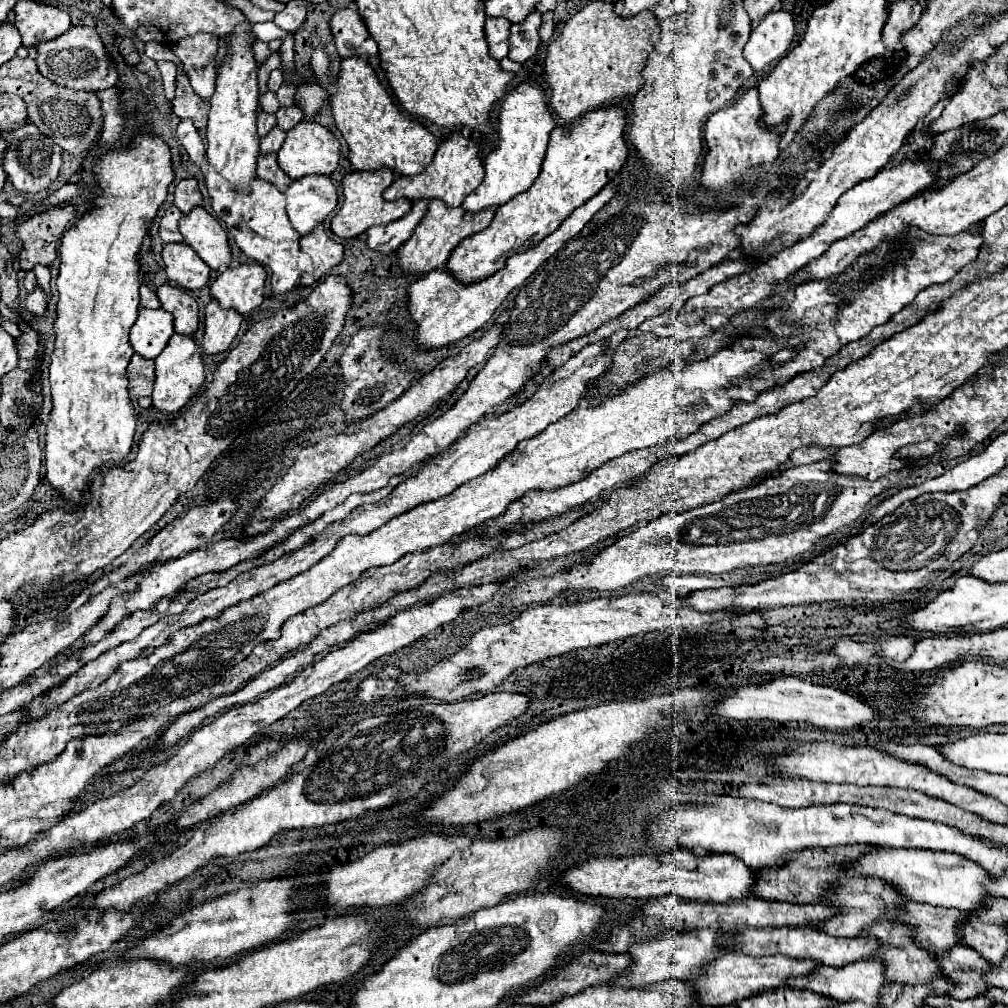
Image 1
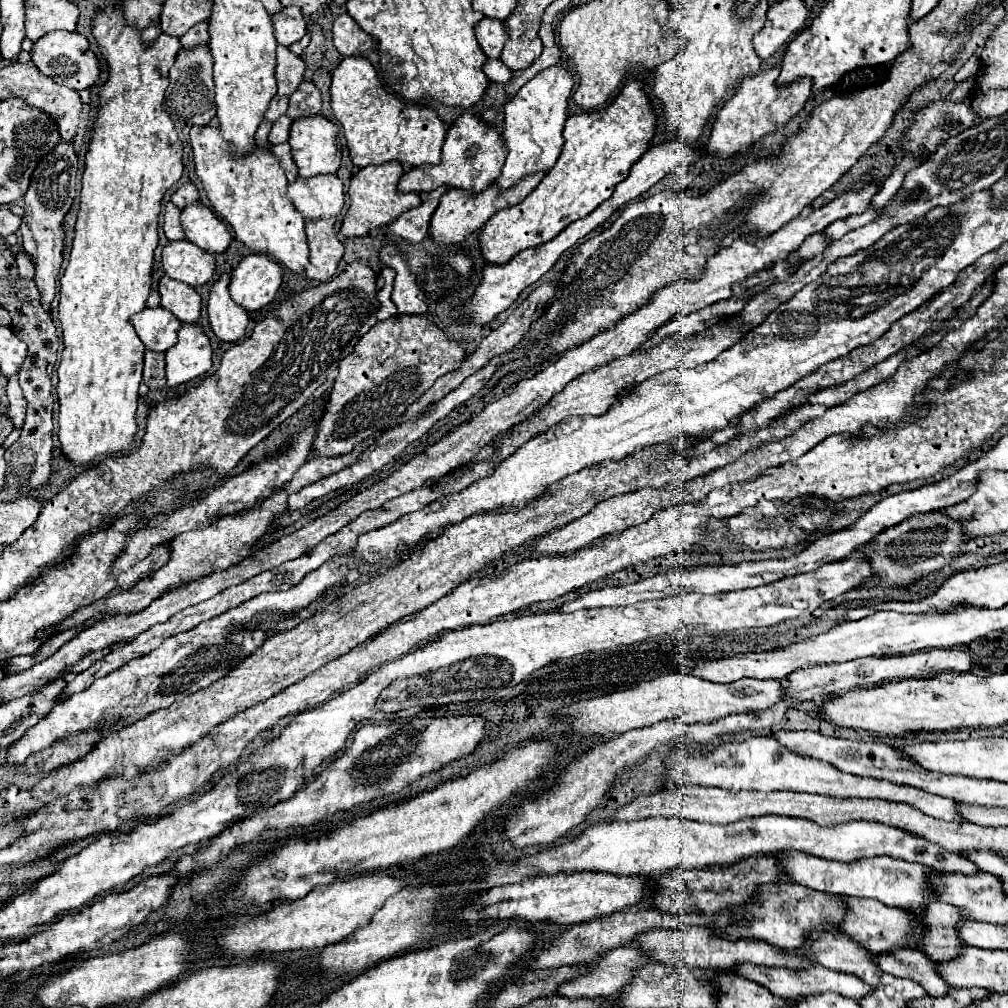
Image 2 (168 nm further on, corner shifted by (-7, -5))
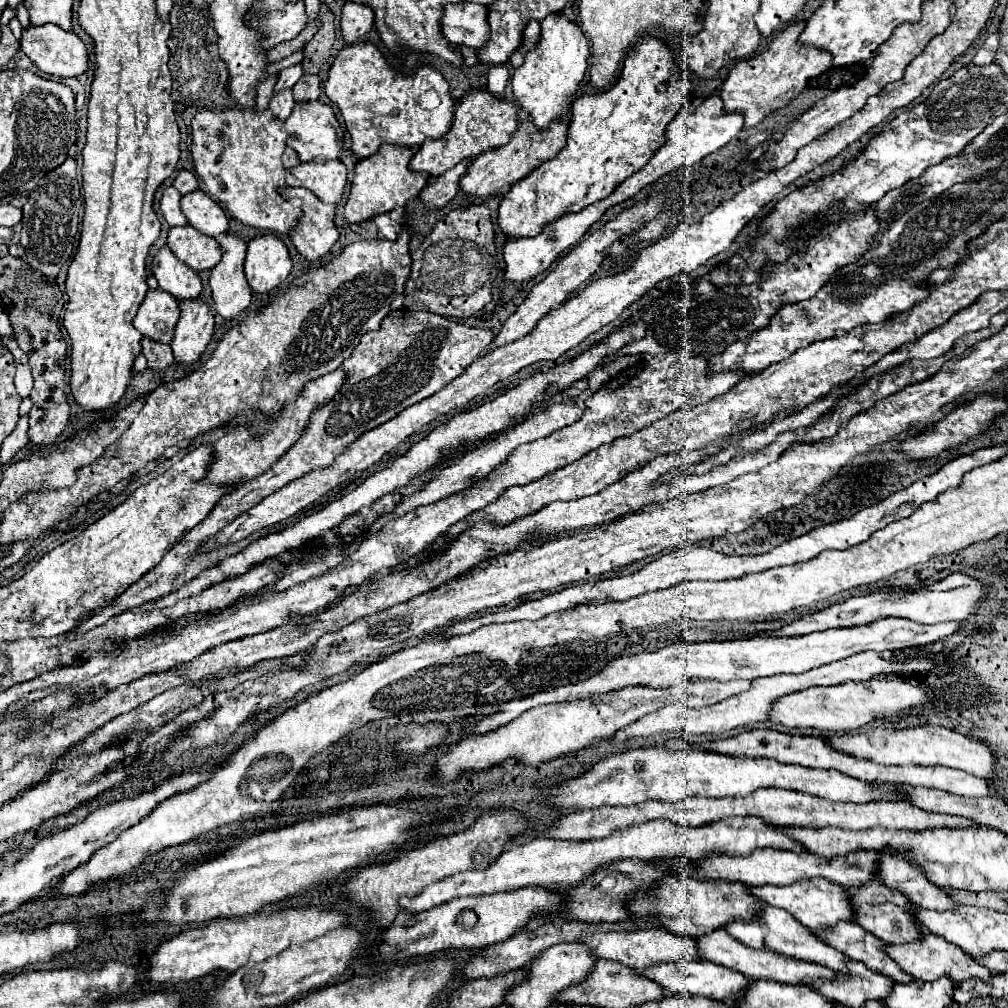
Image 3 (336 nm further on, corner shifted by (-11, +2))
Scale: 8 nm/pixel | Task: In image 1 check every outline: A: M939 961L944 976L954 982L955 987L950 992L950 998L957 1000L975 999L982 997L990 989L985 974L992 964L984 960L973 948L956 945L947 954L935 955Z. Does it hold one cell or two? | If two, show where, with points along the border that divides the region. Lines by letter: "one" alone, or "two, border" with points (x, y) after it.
A: one

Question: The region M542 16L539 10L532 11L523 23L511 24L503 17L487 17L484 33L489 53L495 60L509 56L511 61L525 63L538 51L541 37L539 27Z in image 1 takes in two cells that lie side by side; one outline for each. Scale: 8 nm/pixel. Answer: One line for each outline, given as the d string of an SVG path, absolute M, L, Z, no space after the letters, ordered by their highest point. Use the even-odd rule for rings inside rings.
M539 10L532 11L523 23L512 24L509 36L509 59L518 63L525 63L538 51L541 37L539 27L542 23L542 16Z
M487 17L484 22L489 53L495 60L501 60L508 56L511 25L510 21L503 17Z

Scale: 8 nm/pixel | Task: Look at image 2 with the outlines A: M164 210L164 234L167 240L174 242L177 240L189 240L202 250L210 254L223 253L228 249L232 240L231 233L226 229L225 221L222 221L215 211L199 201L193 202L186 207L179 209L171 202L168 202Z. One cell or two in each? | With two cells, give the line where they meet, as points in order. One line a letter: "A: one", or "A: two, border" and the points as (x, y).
A: two, border (181, 209), (179, 222), (185, 239)

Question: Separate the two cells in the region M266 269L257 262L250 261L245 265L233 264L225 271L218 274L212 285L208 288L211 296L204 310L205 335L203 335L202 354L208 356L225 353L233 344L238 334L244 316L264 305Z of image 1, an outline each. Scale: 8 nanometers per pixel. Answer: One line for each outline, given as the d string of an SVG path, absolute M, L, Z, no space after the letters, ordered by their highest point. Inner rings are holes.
M250 261L245 265L233 264L225 271L218 274L212 285L208 288L211 291L210 299L217 301L222 309L234 309L241 316L251 315L253 312L264 305L265 279L267 278L266 269L257 262Z
M209 299L204 310L205 335L203 335L202 354L208 356L225 353L233 344L244 316L234 309L222 309L217 301Z

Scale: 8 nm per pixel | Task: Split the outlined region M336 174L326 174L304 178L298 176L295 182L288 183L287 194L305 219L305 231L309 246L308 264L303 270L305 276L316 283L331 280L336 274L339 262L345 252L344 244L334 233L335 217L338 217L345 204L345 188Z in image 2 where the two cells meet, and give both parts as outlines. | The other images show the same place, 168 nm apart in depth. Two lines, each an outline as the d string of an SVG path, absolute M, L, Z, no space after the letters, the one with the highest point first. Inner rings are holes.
M336 174L304 178L288 183L287 194L305 221L338 217L345 204L345 188Z
M335 217L305 221L309 246L305 276L316 283L331 280L345 252L344 244L334 233Z

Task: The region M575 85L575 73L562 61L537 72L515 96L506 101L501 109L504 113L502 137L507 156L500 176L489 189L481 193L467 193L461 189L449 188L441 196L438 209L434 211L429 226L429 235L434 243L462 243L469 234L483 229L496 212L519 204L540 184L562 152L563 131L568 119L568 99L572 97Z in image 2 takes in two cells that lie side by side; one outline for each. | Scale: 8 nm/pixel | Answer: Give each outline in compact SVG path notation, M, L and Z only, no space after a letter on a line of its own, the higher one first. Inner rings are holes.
M562 61L537 72L532 80L524 84L501 107L504 113L502 137L507 156L502 172L495 180L496 188L509 189L532 173L548 173L556 164L564 145L563 131L568 119L568 99L572 97L575 85L575 73Z
M532 173L523 177L517 185L509 189L499 189L490 185L481 193L467 193L461 189L449 188L441 196L438 209L434 211L429 226L429 235L433 238L434 243L440 245L457 245L462 243L472 232L483 229L486 222L503 208L508 208L522 202L540 184L546 173Z

